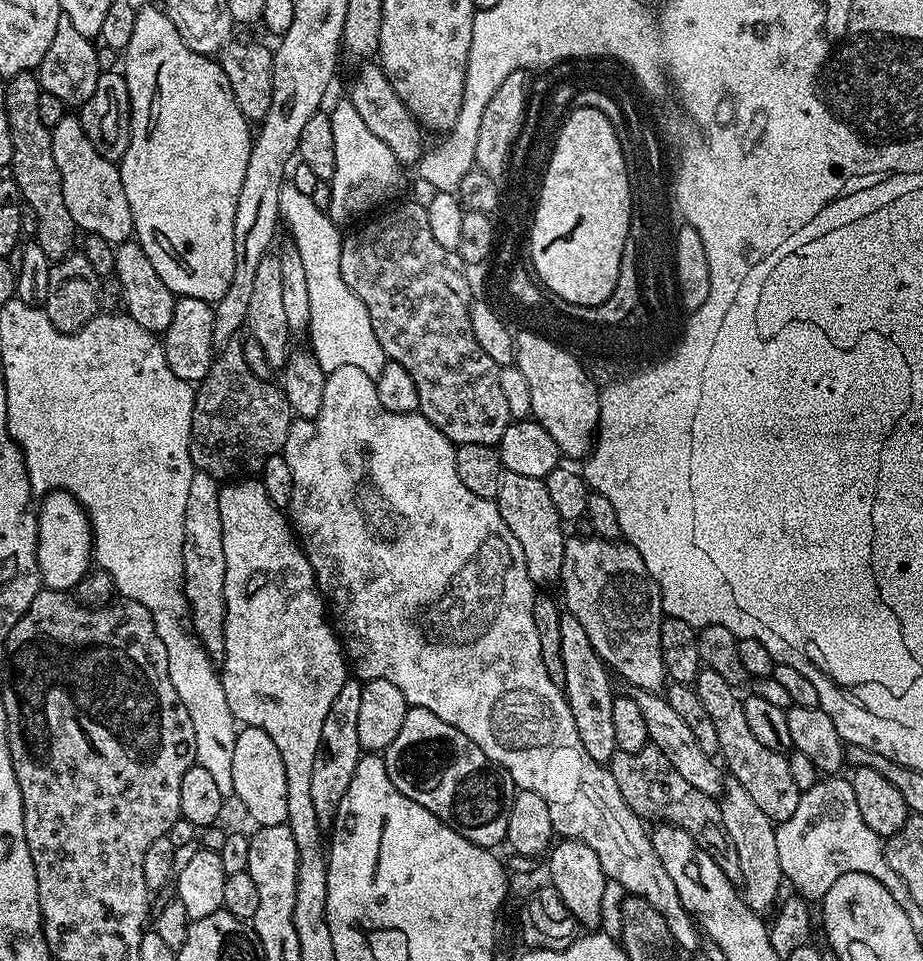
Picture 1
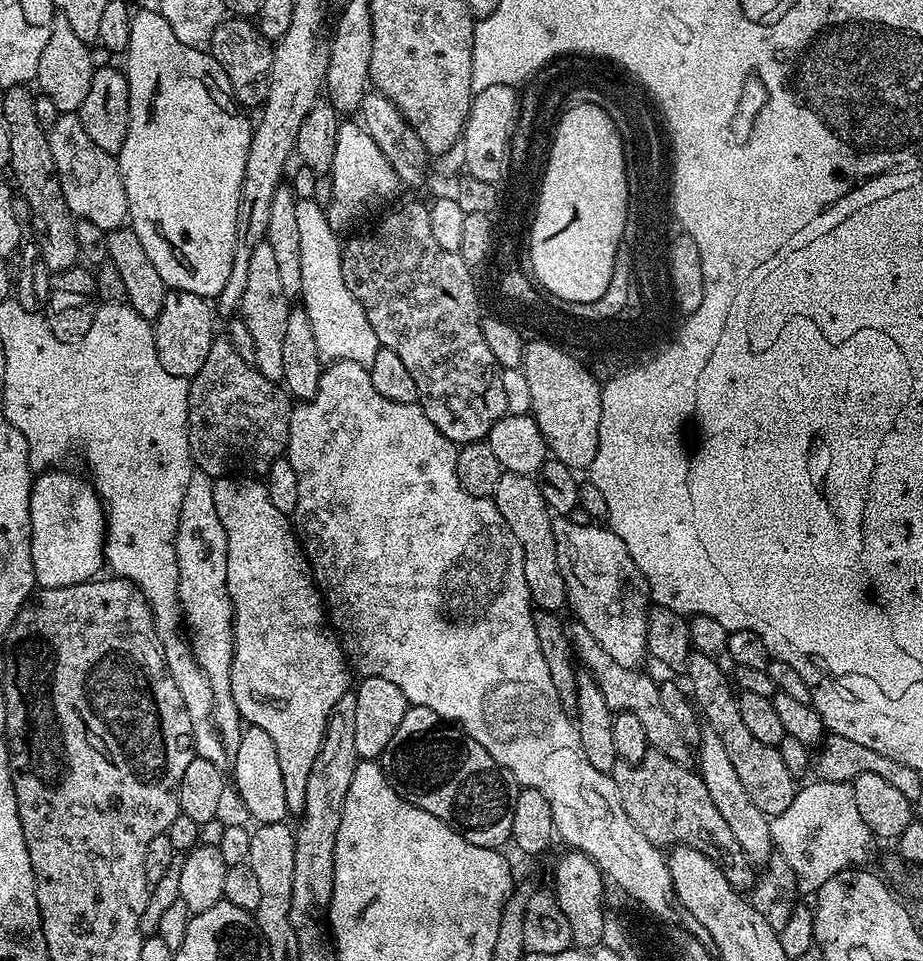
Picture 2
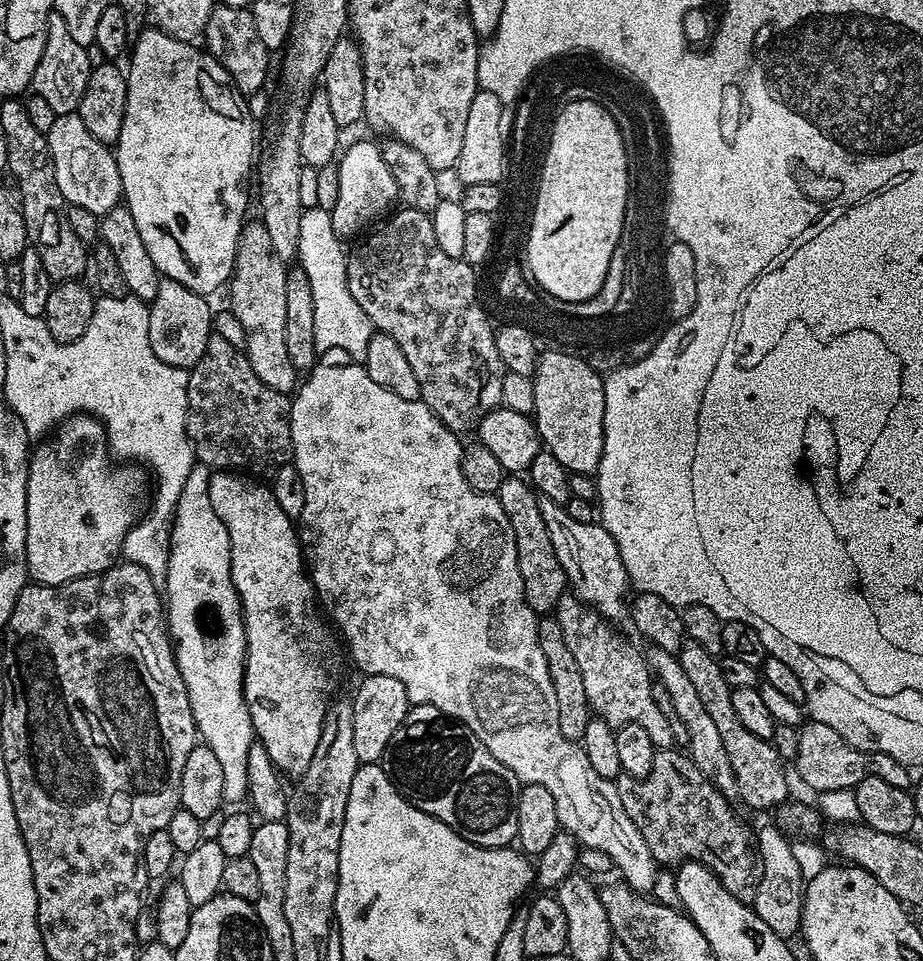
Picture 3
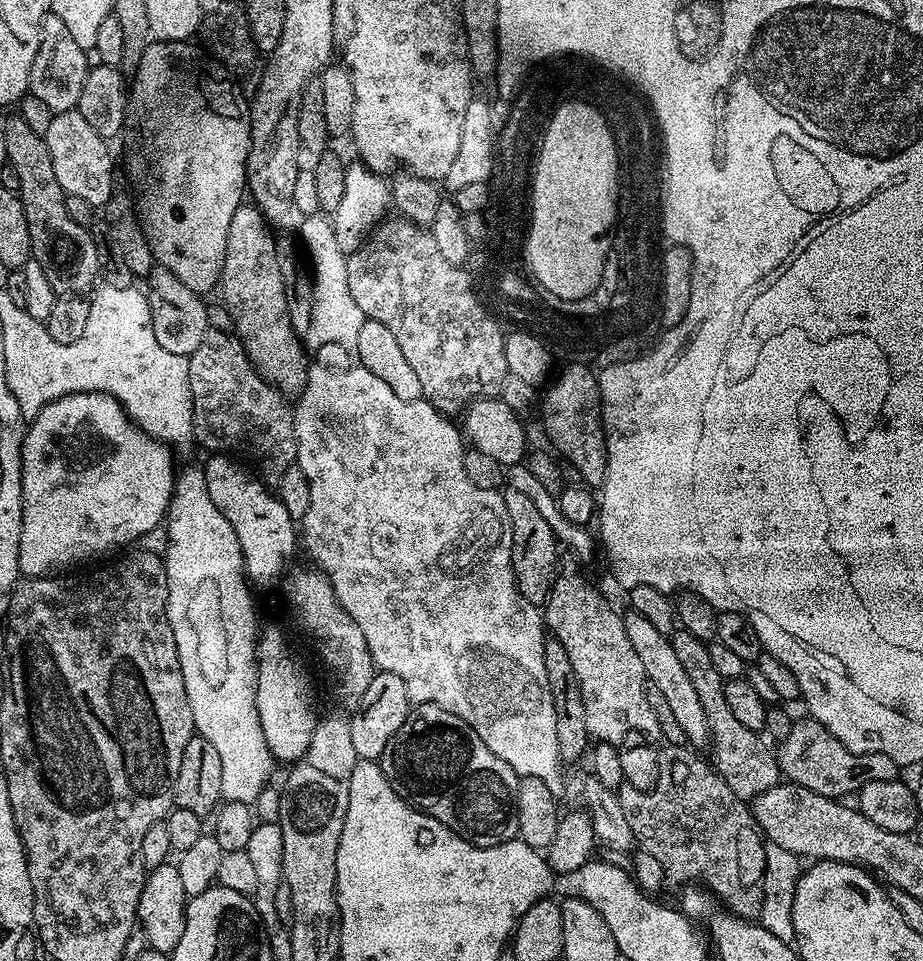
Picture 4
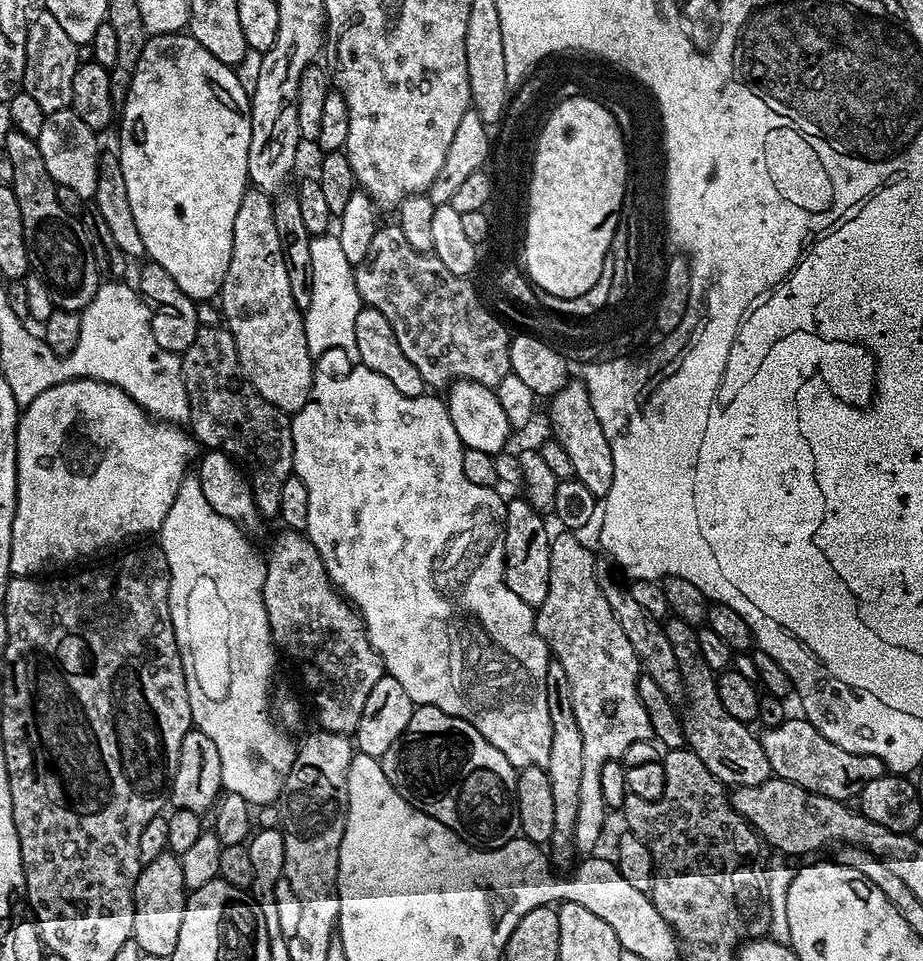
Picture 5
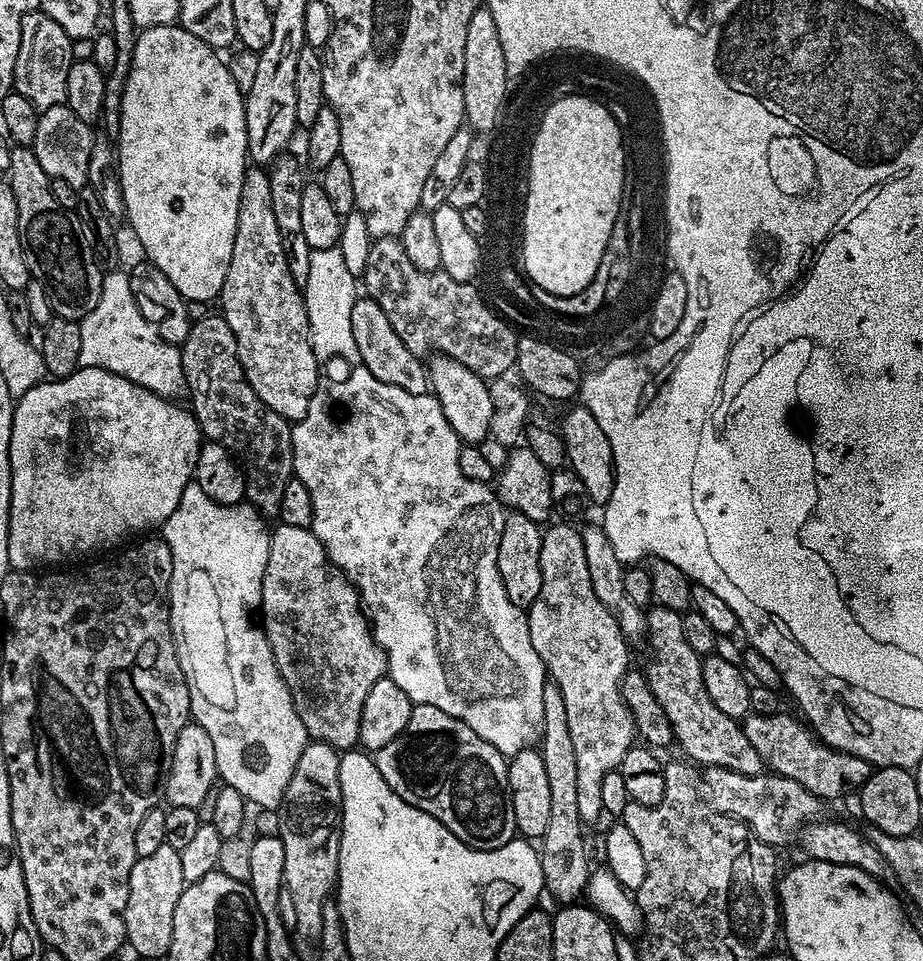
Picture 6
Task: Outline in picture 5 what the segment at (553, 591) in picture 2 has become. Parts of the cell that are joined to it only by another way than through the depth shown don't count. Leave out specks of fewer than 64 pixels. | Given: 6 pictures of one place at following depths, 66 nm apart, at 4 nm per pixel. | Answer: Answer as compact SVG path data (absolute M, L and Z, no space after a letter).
M509 499L506 503L506 526L504 527L504 581L506 586L522 602L534 610L546 602L550 586L550 531L544 525L545 517L528 503L527 499Z

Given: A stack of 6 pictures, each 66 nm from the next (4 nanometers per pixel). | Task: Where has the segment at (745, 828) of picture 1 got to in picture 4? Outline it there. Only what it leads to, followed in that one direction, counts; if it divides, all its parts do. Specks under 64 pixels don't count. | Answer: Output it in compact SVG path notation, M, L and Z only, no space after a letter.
M631 610L625 611L622 616L626 638L630 638L630 646L634 646L634 654L638 654L642 662L642 670L648 684L658 686L659 692L666 698L666 703L674 714L678 726L682 726L682 734L685 741L693 749L704 750L709 747L712 731L706 718L706 712L702 710L702 701L698 699L698 693L694 691L694 682L690 682L690 674L686 674L686 666L682 666L682 658L674 654L669 633L657 630L642 614Z

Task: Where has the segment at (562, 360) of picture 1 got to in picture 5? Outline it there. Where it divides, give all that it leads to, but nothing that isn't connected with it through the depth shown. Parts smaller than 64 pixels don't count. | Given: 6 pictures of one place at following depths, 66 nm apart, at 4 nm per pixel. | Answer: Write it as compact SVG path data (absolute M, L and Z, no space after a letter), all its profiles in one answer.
M569 379L568 384L551 396L547 404L548 420L552 423L551 435L566 450L574 466L574 479L582 482L582 486L597 498L610 494L610 485L614 482L614 454L610 454L608 436L602 430L602 422L598 422L598 414L594 414L583 379Z

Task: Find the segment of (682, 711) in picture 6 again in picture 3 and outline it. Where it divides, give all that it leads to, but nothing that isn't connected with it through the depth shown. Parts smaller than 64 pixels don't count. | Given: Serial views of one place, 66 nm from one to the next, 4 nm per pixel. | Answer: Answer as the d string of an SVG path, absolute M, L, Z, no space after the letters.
M685 639L680 647L678 659L682 670L690 674L694 682L694 690L706 705L710 718L714 718L718 726L718 734L722 734L722 746L726 746L726 755L730 758L730 766L734 770L734 782L739 799L744 799L752 808L779 809L780 805L789 799L788 776L784 773L785 761L772 748L771 743L762 738L754 738L742 722L738 722L738 714L734 714L732 705L732 687L722 678L719 659L713 653L702 650L698 642Z

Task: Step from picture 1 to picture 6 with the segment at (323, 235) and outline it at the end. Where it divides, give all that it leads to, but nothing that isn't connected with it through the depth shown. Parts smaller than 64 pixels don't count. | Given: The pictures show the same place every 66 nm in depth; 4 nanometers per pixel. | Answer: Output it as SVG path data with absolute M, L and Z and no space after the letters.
M339 247L311 250L310 270L302 291L308 333L316 359L327 362L337 356L340 360L359 361L358 346L354 343L354 330L350 326L350 310L354 310L354 302L358 298L358 280L350 274L350 270L346 270L346 261L342 259Z

